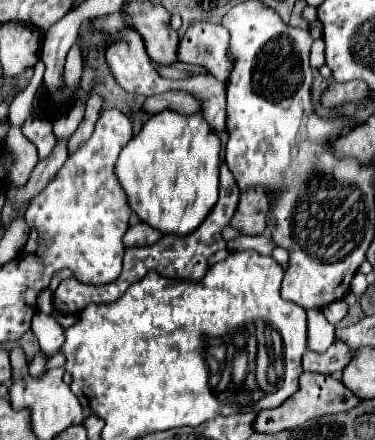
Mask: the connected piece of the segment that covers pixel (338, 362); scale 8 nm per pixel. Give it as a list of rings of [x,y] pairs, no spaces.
[[[334,342],[326,352],[318,354],[308,350],[302,360],[304,372],[318,372],[318,374],[338,374],[344,370],[344,366],[350,362],[348,358],[350,348],[344,342]]]

